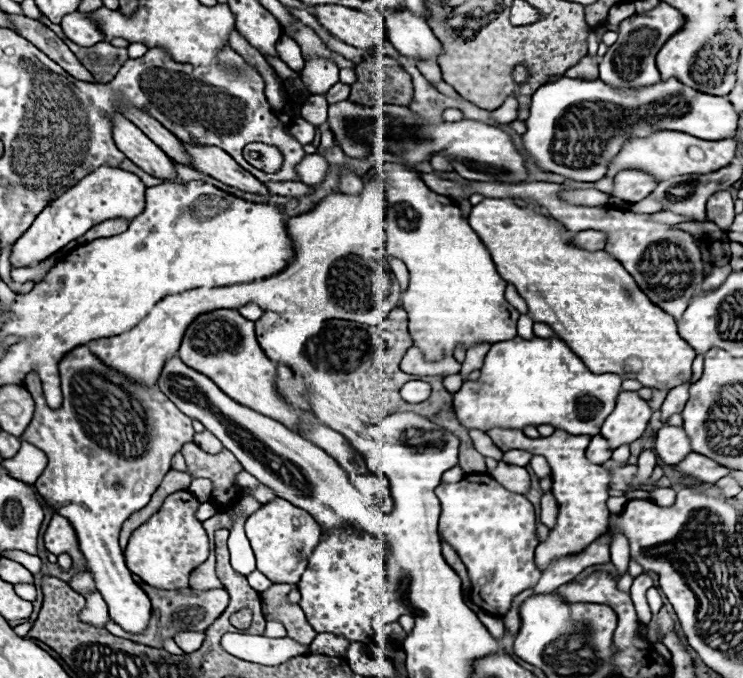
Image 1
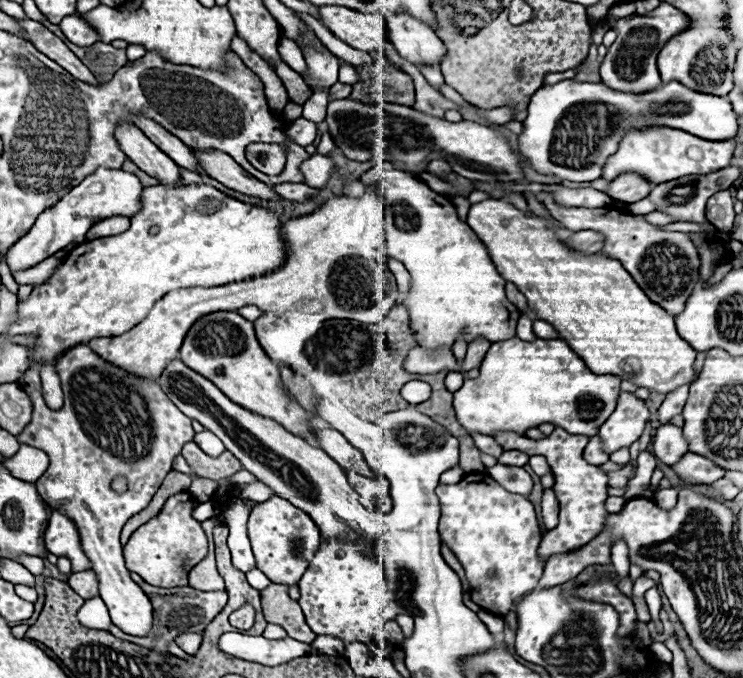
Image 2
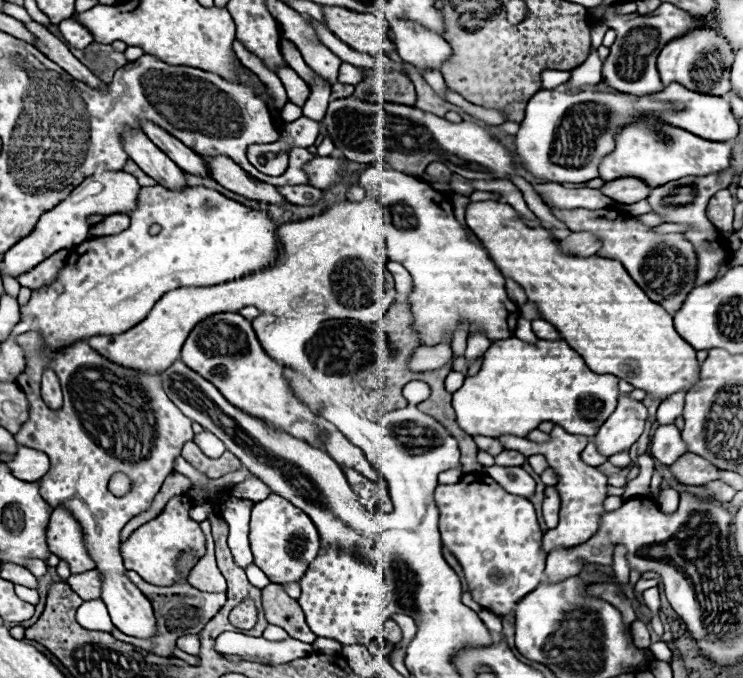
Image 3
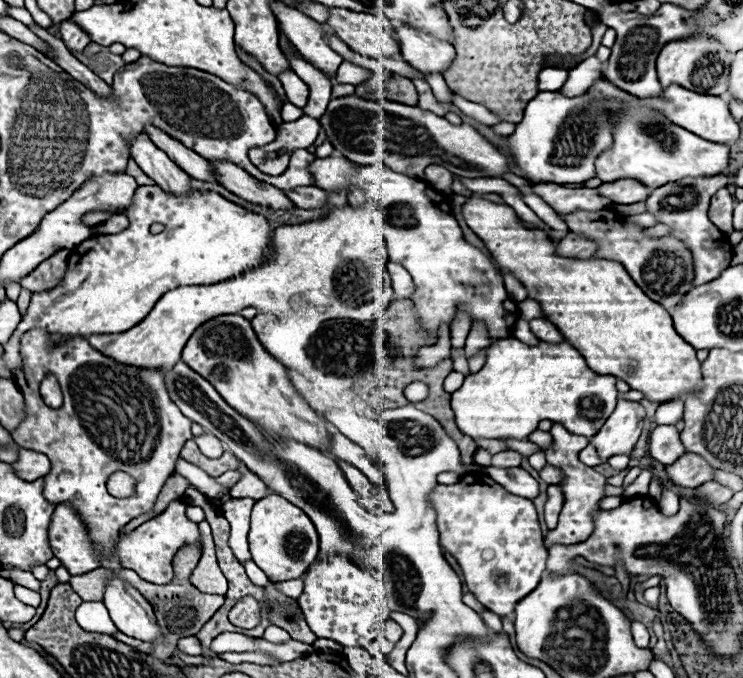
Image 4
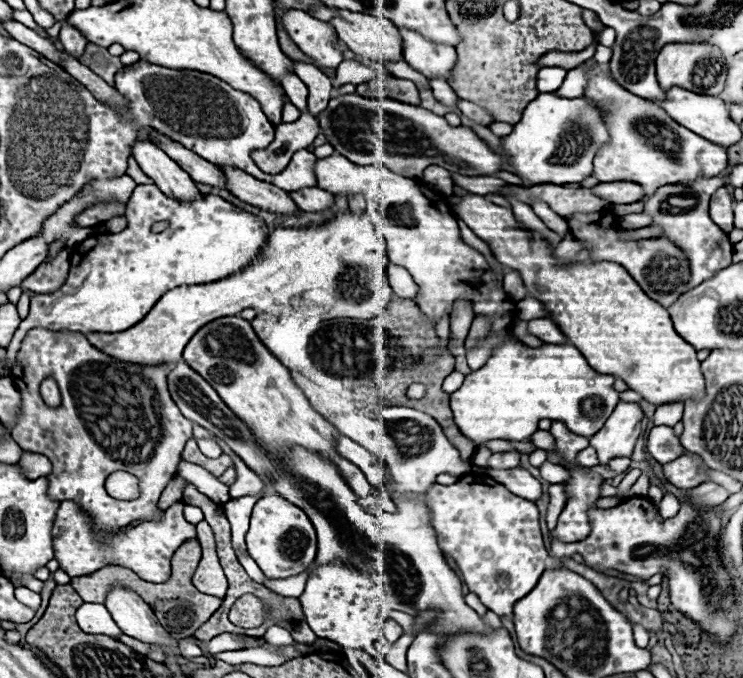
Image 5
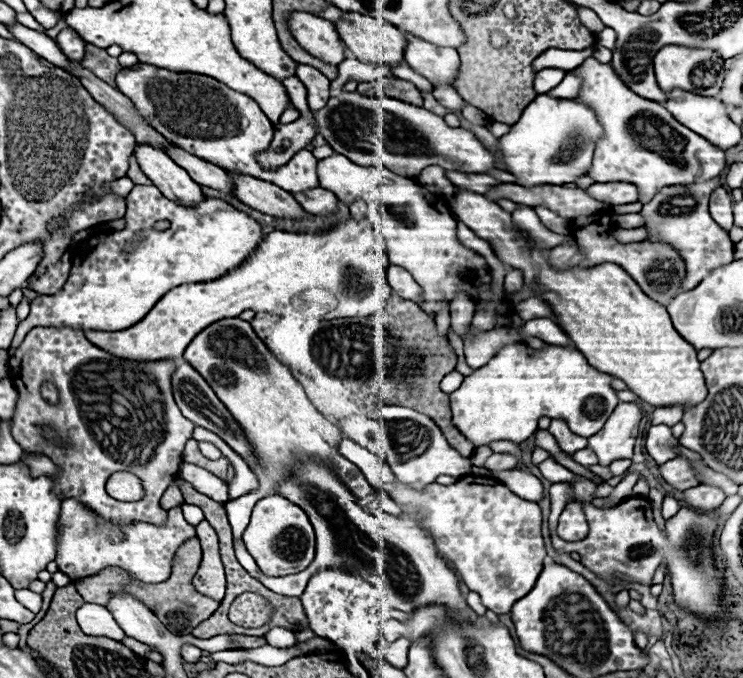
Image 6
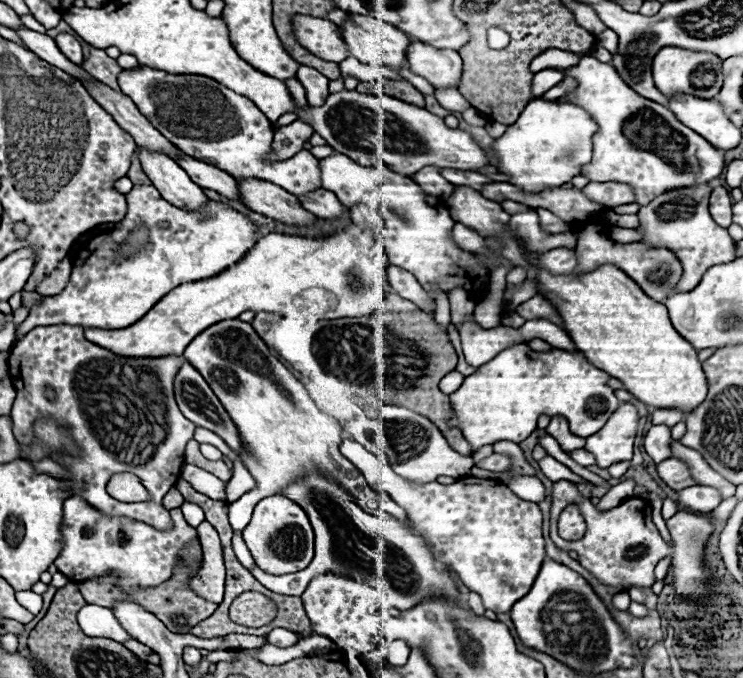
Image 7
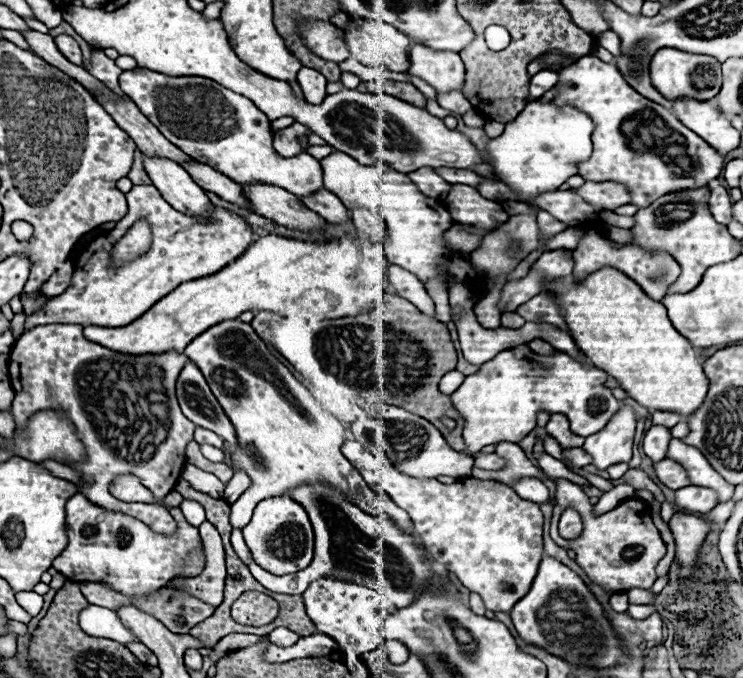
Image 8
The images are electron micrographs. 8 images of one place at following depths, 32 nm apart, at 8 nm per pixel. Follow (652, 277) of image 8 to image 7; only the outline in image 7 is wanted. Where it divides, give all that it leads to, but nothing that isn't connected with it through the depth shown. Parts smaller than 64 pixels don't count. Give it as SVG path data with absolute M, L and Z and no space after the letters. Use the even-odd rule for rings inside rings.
M604 214L592 215L577 222L578 244L578 270L588 272L592 268L598 268L602 264L614 264L622 268L632 280L640 284L640 288L656 302L666 302L668 296L676 294L676 284L682 278L682 262L676 258L676 254L668 248L654 248L642 242L634 244L618 244L610 238L610 224Z

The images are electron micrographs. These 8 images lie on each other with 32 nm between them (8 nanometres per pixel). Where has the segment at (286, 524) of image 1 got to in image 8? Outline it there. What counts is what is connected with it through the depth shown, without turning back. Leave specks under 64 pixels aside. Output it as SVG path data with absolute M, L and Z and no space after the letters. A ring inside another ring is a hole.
M274 496L262 500L256 506L250 524L244 528L244 540L254 556L254 562L266 572L280 576L304 570L310 564L314 552L314 532L308 514L298 502L290 500L288 496Z

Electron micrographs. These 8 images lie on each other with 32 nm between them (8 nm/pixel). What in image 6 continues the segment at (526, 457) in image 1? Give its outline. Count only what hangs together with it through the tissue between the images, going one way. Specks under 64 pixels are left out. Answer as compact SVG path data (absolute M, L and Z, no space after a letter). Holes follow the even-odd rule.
M492 454L486 460L484 468L488 468L488 470L510 470L510 468L516 468L516 464L518 464L518 458L514 454Z

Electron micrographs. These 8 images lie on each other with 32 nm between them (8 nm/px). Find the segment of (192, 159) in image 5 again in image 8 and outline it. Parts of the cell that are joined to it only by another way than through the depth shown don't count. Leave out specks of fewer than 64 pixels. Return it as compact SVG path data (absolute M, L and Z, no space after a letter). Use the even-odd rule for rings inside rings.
M188 160L182 164L186 168L186 172L192 176L194 182L198 182L204 190L210 190L210 192L216 192L218 196L222 196L224 200L228 202L234 202L242 208L248 208L246 204L246 198L242 196L242 186L236 184L232 178L228 178L226 174L218 172L216 168L208 166L208 164L202 164L202 162L196 162L196 160Z

